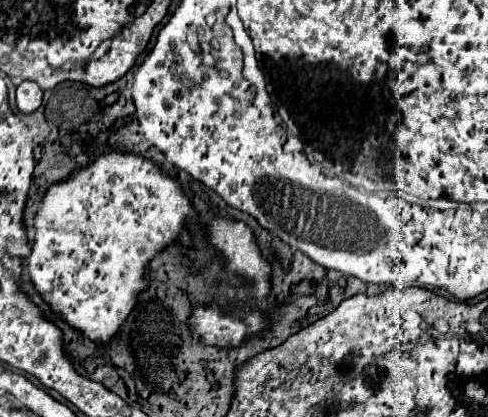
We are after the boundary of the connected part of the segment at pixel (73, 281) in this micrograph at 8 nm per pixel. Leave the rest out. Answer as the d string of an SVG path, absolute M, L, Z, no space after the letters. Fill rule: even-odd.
M104 154L100 156L94 164L90 164L88 168L80 168L76 170L76 174L68 178L66 182L60 182L60 184L54 184L48 188L46 196L44 196L44 202L38 210L38 216L34 220L34 226L36 226L36 238L34 238L34 246L32 246L32 254L30 254L30 262L28 262L28 272L30 272L30 278L36 286L36 290L42 294L42 298L52 306L54 312L58 312L70 326L78 328L82 334L86 334L90 340L94 342L100 342L100 344L106 344L110 338L114 338L114 334L120 330L122 322L126 320L126 314L130 314L134 302L136 302L136 292L142 290L144 286L144 268L146 264L150 262L150 258L156 256L156 252L160 252L160 248L164 248L168 242L180 238L182 244L190 242L190 238L186 236L186 230L184 230L184 224L196 216L196 212L192 210L192 206L188 204L188 198L182 194L180 186L168 178L156 164L152 164L150 160L142 158L142 156L126 156L126 154Z

